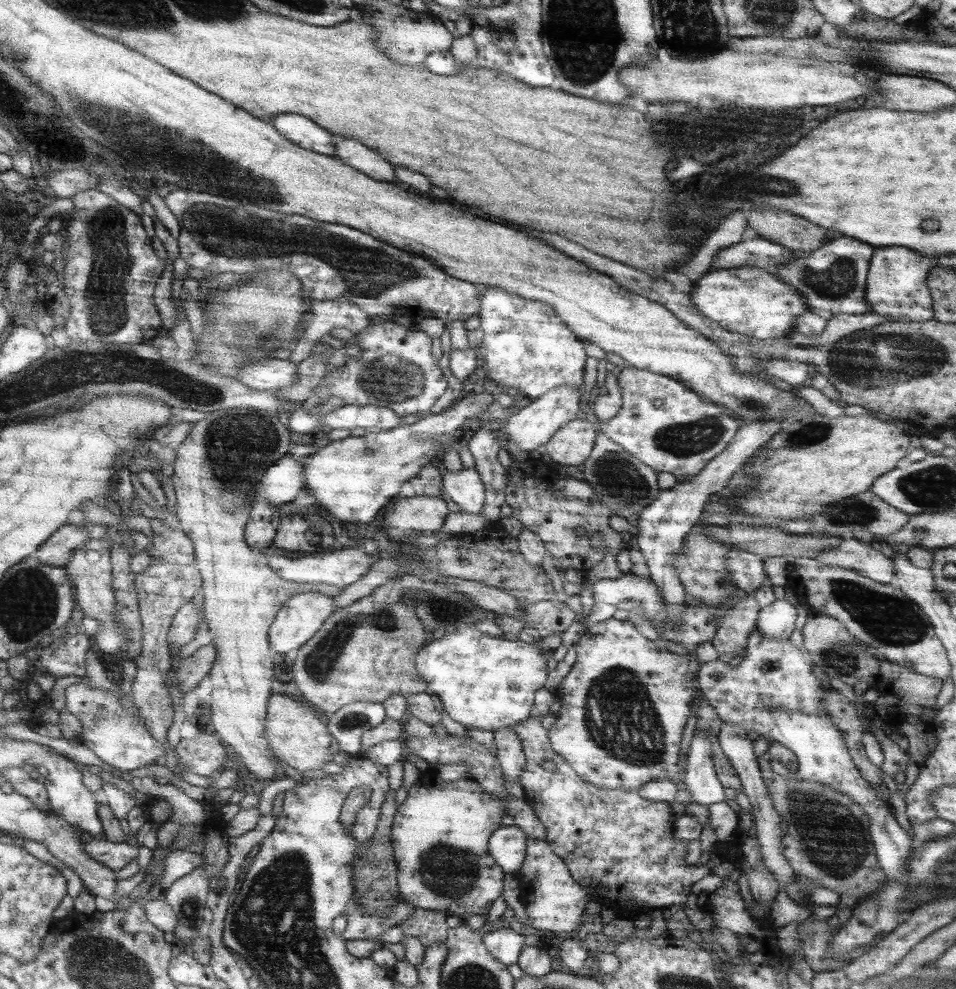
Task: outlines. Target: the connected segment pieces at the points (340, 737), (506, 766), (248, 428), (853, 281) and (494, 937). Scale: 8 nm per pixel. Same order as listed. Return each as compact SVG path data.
M353 702L353 704L347 704L347 706L343 706L343 708L328 716L327 722L329 722L329 730L333 731L333 737L339 742L340 750L356 756L363 749L361 744L363 734L367 730L383 724L387 720L387 716L386 706L383 703Z
M504 727L493 732L492 742L496 748L494 754L504 781L518 781L523 771L525 758L518 740L519 737L515 735L511 727Z
M243 409L232 410L217 410L212 413L207 413L207 416L196 423L191 428L190 433L186 439L177 448L177 459L174 463L174 474L171 478L176 494L176 508L173 513L179 519L179 525L173 527L173 530L185 532L191 540L193 540L193 546L195 546L195 562L194 565L200 570L203 579L203 592L204 592L204 620L209 625L210 634L212 635L212 641L217 645L217 660L213 662L212 671L209 674L209 680L212 684L211 700L209 701L211 724L214 726L214 730L219 735L219 738L229 747L230 752L234 758L240 761L243 770L254 775L259 780L265 780L265 782L271 782L283 777L281 764L279 764L279 758L275 753L271 745L269 745L269 739L265 735L265 724L267 724L269 698L273 694L273 674L275 674L275 665L278 660L274 651L269 649L270 642L270 628L277 614L285 607L285 602L288 602L292 596L301 594L301 592L321 592L327 594L327 596L336 597L342 589L336 586L328 584L309 584L298 583L285 580L280 573L275 572L268 564L263 564L259 559L263 550L256 550L245 539L245 528L252 520L251 510L253 510L252 500L249 496L255 491L257 484L263 481L265 474L272 468L281 458L288 456L289 450L291 450L291 431L289 426L281 424L276 414L270 413L253 413L252 411L245 411Z
M837 238L827 244L821 244L817 250L803 256L793 256L789 263L779 265L772 274L787 286L795 288L805 300L809 311L815 314L826 319L834 314L857 315L871 312L865 302L865 279L872 254L873 248L859 240Z
M495 929L482 936L485 949L501 964L513 964L524 946L524 936L512 929Z

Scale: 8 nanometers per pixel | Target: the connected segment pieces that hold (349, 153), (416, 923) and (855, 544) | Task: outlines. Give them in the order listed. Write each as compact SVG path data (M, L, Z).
M345 138L341 142L337 141L336 150L336 157L344 161L345 164L360 169L361 172L374 179L399 184L397 178L395 178L393 166L387 160L383 160L383 156L379 152L367 148L365 144Z
M415 908L413 915L398 925L406 937L417 938L425 947L435 943L446 943L450 928L447 926L447 916L443 911L432 911Z
M851 537L842 538L841 542L837 546L831 546L827 550L821 550L817 552L815 558L819 563L823 563L827 566L841 567L845 570L855 571L859 576L864 576L873 582L888 584L893 578L893 561L887 556L884 556L881 552L874 550L871 544L865 545L859 540L855 540Z

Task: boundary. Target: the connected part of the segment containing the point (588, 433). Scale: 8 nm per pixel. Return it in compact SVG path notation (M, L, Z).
M584 418L561 425L544 444L552 465L575 466L589 456L595 442L595 428Z

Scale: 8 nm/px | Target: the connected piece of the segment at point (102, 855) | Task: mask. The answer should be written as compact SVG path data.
M85 832L84 840L87 853L108 866L108 868L115 870L116 873L125 868L127 864L131 864L131 860L133 858L137 859L139 854L137 847L133 847L126 842L113 843L106 839L93 838L89 833Z

